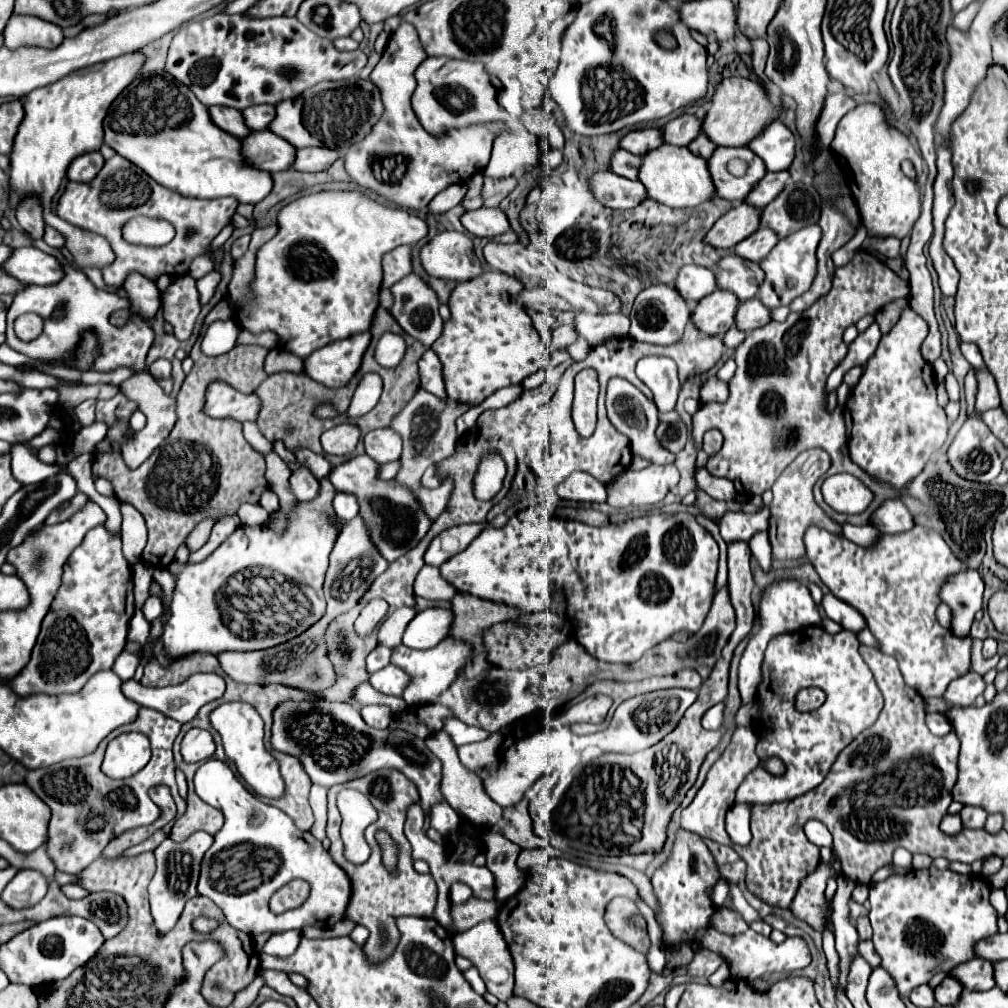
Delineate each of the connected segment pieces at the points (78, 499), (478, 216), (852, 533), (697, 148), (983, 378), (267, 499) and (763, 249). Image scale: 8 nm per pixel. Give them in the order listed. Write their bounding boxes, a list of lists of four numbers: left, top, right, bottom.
[[45,492,87,526],[461,206,509,238],[843,524,879,546],[687,134,717,158],[975,368,1001,414],[259,489,279,514],[735,228,779,262]]

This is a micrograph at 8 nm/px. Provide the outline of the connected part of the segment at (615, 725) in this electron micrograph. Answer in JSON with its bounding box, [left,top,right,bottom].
[579,688,697,766]

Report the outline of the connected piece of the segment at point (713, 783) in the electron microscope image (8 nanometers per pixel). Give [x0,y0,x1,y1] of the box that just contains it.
[681,726,769,846]

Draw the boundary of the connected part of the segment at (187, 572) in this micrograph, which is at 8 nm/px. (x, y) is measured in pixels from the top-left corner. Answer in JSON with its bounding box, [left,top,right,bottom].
[163,478,343,658]

